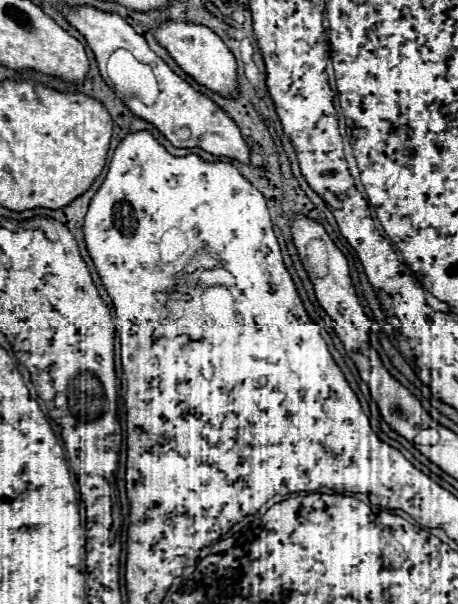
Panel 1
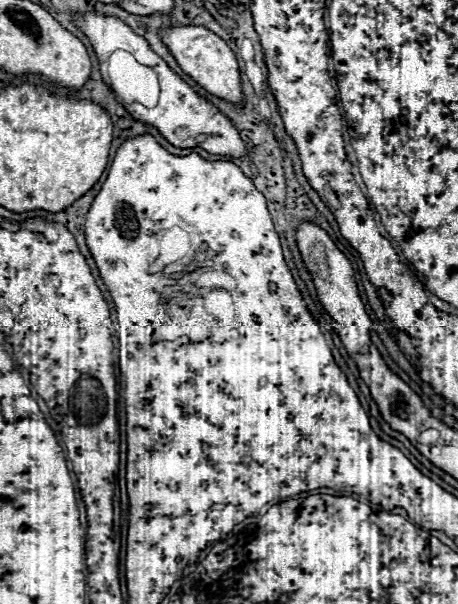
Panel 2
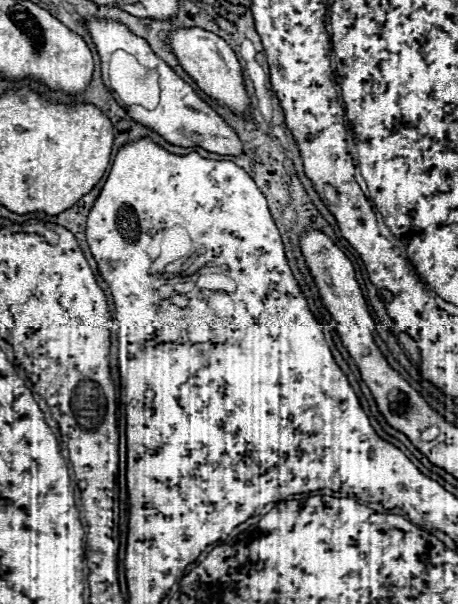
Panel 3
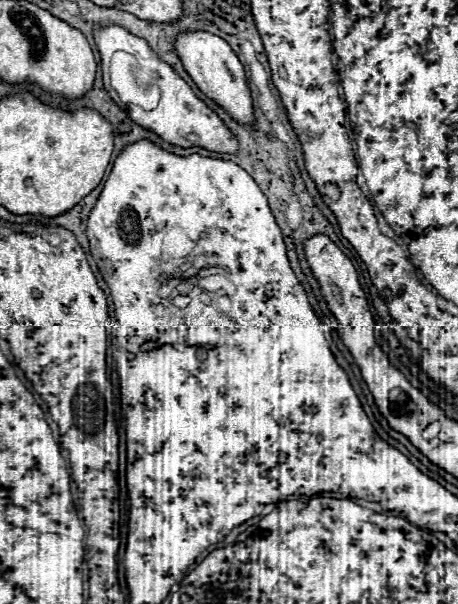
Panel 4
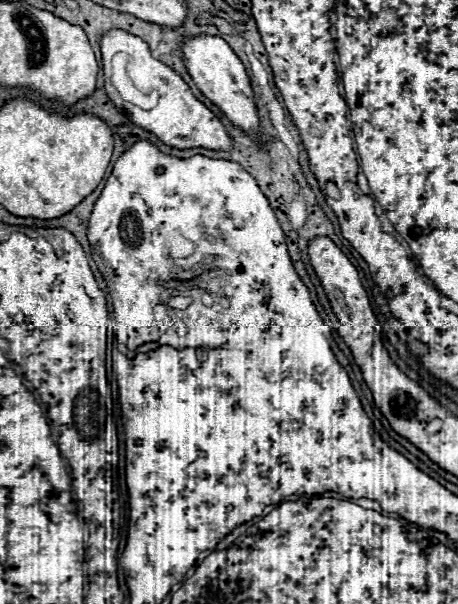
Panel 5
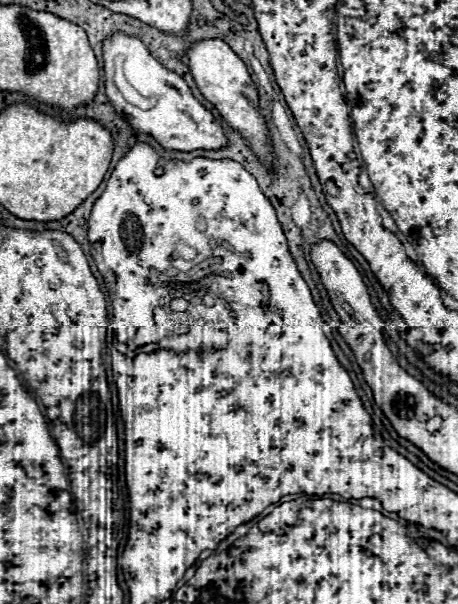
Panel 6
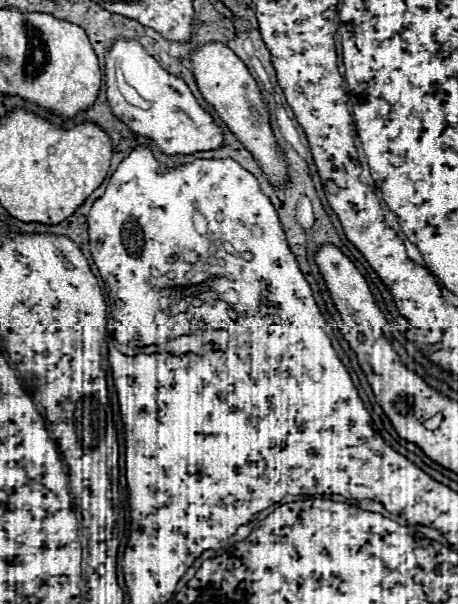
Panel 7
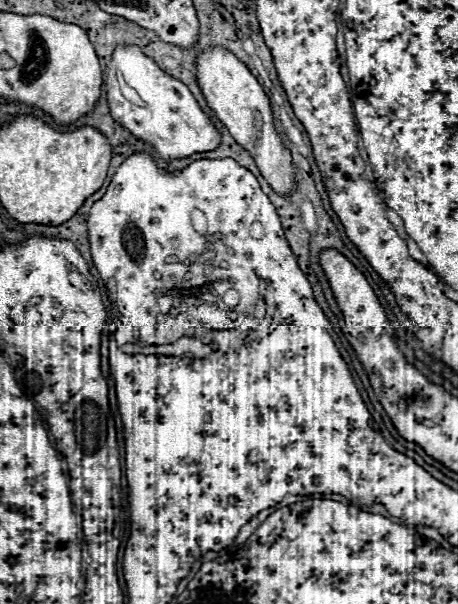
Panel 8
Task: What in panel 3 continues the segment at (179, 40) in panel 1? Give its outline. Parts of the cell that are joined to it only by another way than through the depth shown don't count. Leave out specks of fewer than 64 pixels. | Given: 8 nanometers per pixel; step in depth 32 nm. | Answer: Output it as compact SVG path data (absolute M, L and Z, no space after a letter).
M182 28L170 36L170 46L186 74L192 76L192 80L198 84L202 92L228 106L230 112L234 112L236 116L246 116L250 112L250 98L244 88L242 66L232 48L226 44L226 40L202 28Z

